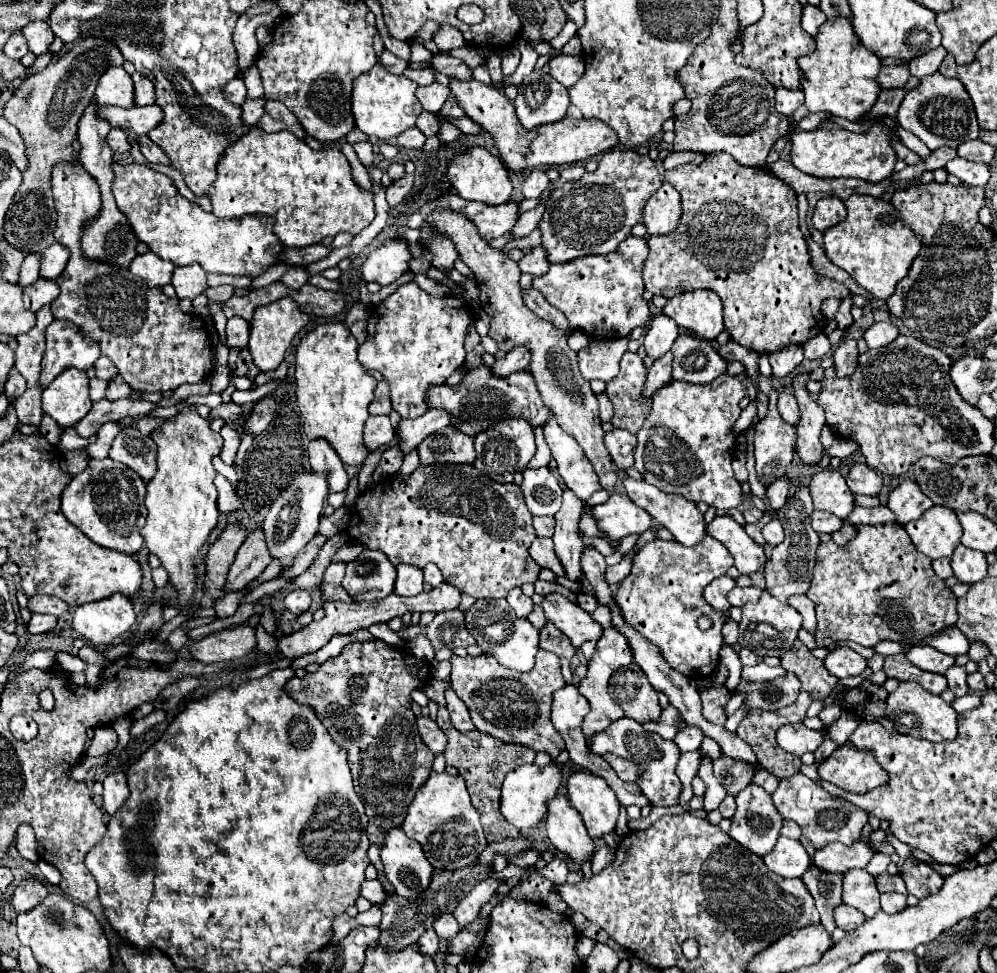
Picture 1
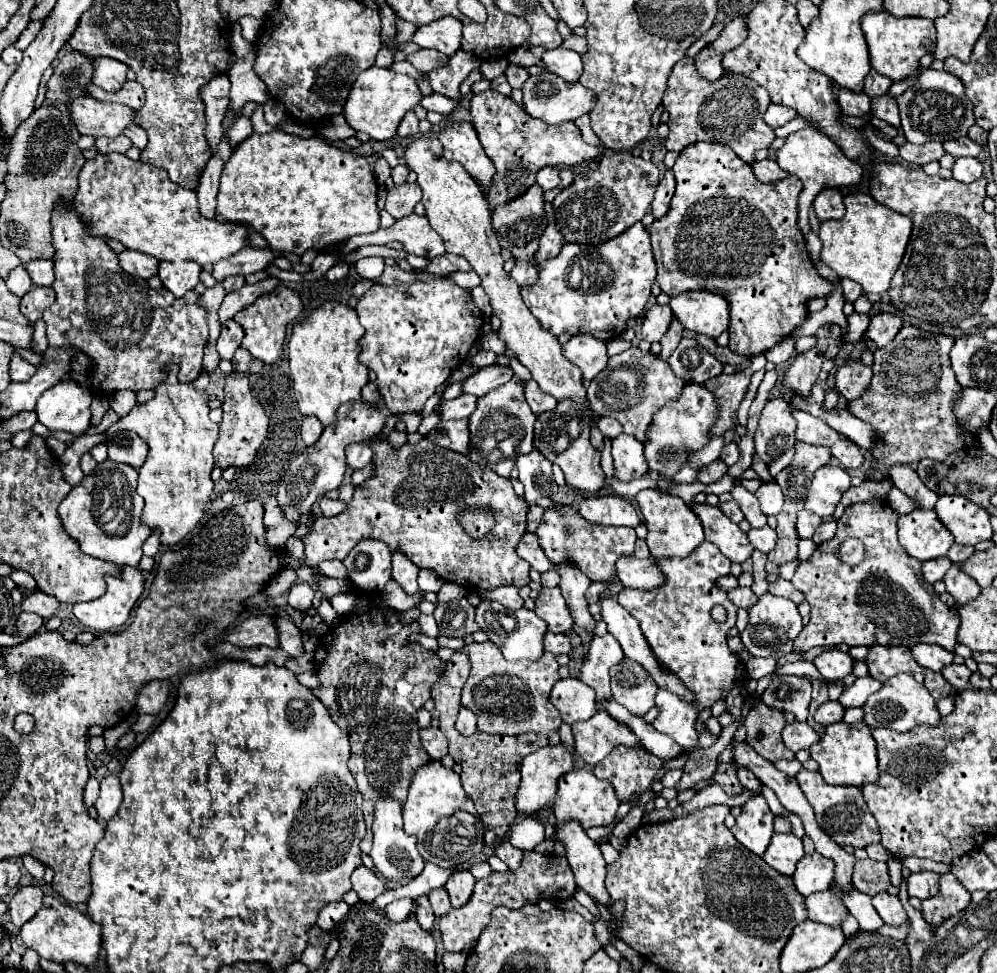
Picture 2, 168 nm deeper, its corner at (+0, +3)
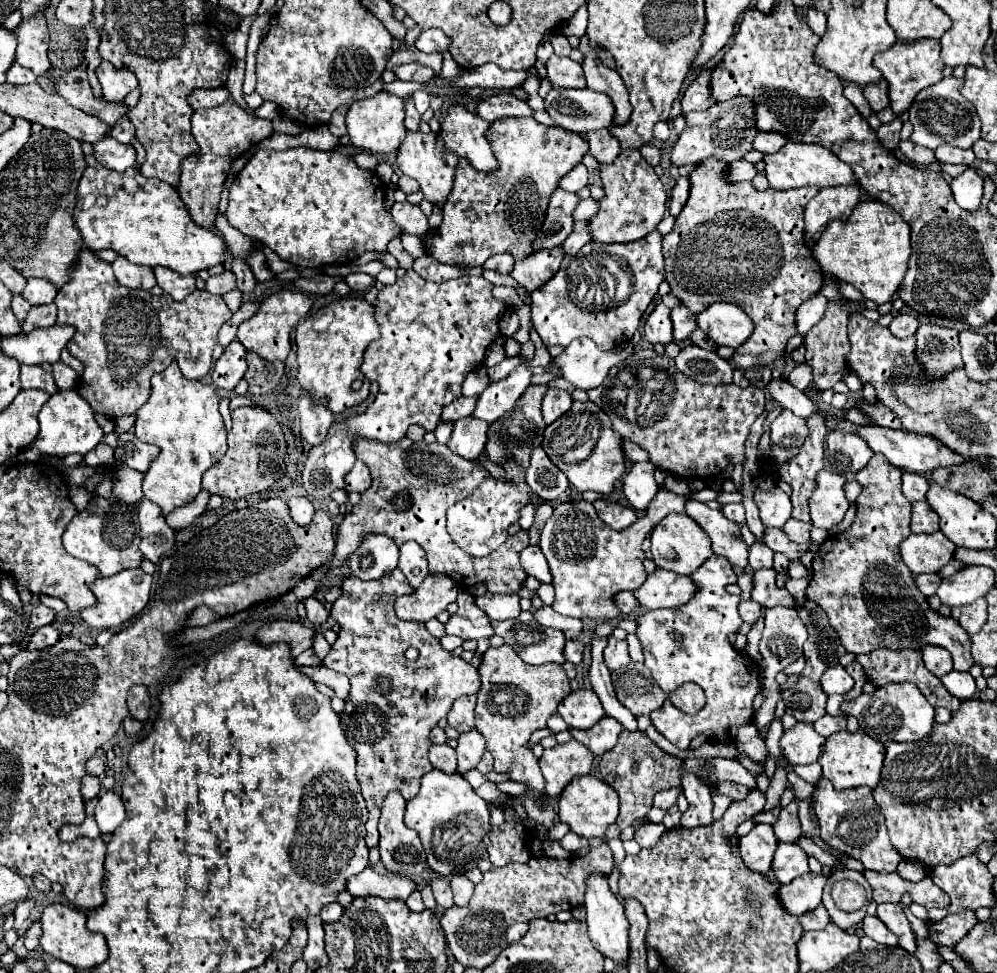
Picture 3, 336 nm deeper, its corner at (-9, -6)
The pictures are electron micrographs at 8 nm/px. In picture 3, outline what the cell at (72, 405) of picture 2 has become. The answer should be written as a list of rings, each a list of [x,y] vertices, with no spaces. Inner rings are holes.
[[[59,390],[53,394],[39,412],[39,434],[31,448],[17,454],[17,460],[13,464],[21,462],[39,462],[43,456],[67,456],[67,454],[81,454],[85,456],[89,450],[93,450],[103,438],[101,426],[93,418],[91,406],[75,392],[75,390]]]

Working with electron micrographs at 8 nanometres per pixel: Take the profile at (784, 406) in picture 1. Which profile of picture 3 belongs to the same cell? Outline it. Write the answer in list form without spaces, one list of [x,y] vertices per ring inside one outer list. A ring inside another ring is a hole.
[[[833,430],[827,436],[825,442],[825,460],[839,466],[839,472],[859,472],[869,458],[873,456],[873,450],[867,446],[867,442],[857,434],[845,434],[841,430]]]

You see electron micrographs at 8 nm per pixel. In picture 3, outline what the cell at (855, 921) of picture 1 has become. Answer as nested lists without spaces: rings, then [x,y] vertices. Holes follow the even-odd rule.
[[[823,904],[817,906],[815,910],[811,910],[809,914],[803,914],[803,916],[799,918],[803,932],[809,932],[809,930],[823,930],[823,928],[829,924],[829,920],[831,920],[831,918],[829,918],[829,914],[827,914],[827,910],[825,910]]]

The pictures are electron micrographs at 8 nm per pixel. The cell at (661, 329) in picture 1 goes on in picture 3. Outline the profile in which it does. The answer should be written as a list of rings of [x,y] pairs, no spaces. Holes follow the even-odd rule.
[[[657,304],[645,322],[645,338],[651,344],[669,344],[673,342],[673,324],[669,318],[669,308],[665,304]]]

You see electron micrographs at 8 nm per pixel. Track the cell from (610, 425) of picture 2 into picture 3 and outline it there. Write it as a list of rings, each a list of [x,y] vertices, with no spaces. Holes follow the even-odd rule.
[[[629,440],[623,442],[623,450],[625,450],[625,454],[627,454],[627,458],[631,462],[649,462],[649,454],[641,446],[637,446],[637,444],[629,442]]]

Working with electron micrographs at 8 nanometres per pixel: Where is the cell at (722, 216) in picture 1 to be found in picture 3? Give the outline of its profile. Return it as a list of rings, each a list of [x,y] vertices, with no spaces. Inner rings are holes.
[[[709,158],[689,176],[691,192],[685,208],[677,216],[673,232],[663,238],[665,256],[665,280],[671,292],[683,302],[693,314],[709,308],[715,302],[731,302],[745,310],[753,320],[755,332],[735,352],[735,366],[747,370],[755,364],[771,364],[785,354],[787,340],[797,334],[795,312],[797,308],[817,294],[823,286],[823,272],[813,258],[813,252],[803,240],[803,210],[807,202],[819,192],[817,186],[805,186],[795,190],[763,190],[757,192],[749,182],[729,184],[723,180],[727,164],[719,158]]]

